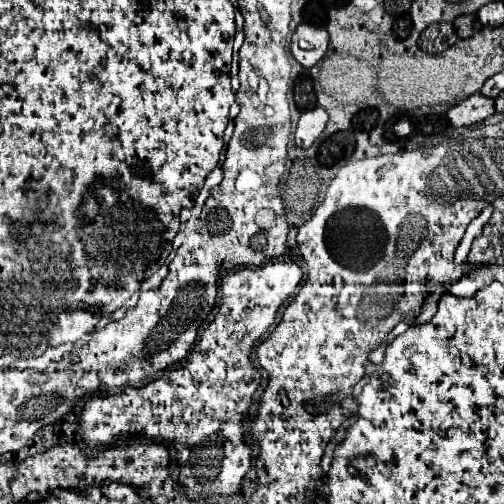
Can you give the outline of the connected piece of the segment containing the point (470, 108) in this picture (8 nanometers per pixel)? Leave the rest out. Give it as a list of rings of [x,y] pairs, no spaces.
[[[474,94],[448,110],[448,120],[454,126],[472,126],[494,114],[494,100],[484,94]]]

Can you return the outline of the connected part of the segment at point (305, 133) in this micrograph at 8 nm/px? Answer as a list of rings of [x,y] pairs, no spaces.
[[[314,108],[310,112],[304,112],[298,120],[296,128],[296,146],[308,148],[314,144],[314,140],[322,134],[328,122],[328,112],[324,108]]]

